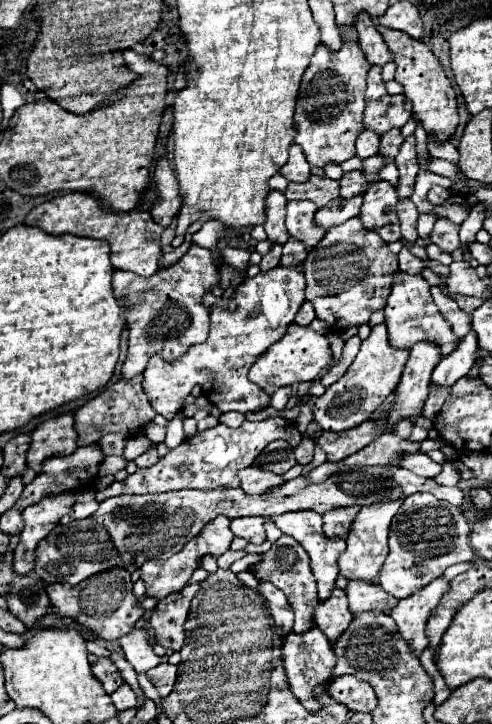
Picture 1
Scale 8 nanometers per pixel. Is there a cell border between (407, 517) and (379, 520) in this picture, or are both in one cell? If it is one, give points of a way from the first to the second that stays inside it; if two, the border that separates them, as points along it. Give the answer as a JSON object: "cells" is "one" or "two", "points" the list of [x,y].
{"cells":"two","points":[[379,583],[379,573],[389,552],[390,524],[398,513],[400,506],[404,503],[405,497]]}

